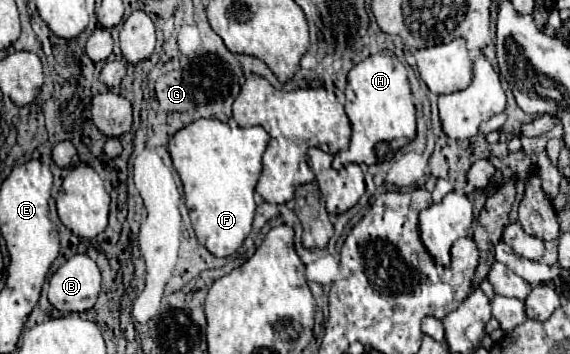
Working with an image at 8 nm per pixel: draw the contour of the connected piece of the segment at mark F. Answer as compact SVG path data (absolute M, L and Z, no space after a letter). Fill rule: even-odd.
M197 119L169 141L169 155L183 183L195 235L215 257L231 257L251 231L257 207L255 185L267 143L269 133L263 127L241 129L219 119Z

